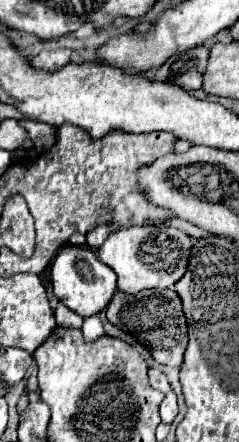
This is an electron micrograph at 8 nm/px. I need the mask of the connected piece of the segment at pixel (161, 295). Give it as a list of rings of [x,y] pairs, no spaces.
[[[169,288],[169,290],[141,290],[139,294],[131,296],[125,292],[117,292],[107,306],[107,320],[127,332],[131,338],[135,338],[139,344],[143,344],[155,362],[163,366],[181,366],[183,364],[183,354],[189,342],[187,336],[187,320],[183,314],[181,298],[179,294]]]

